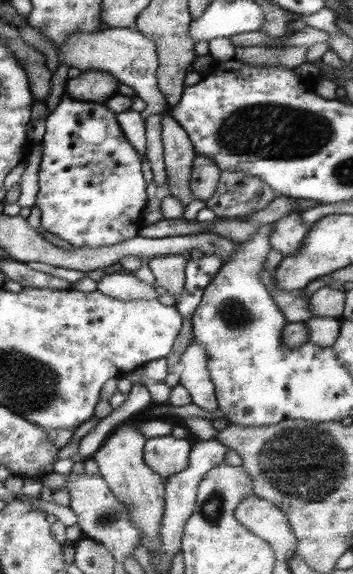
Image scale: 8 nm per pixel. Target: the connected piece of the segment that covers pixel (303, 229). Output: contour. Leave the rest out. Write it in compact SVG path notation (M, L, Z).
M297 209L274 223L270 235L271 248L278 250L283 257L299 252L308 236L310 228L302 223L300 213L301 211Z

